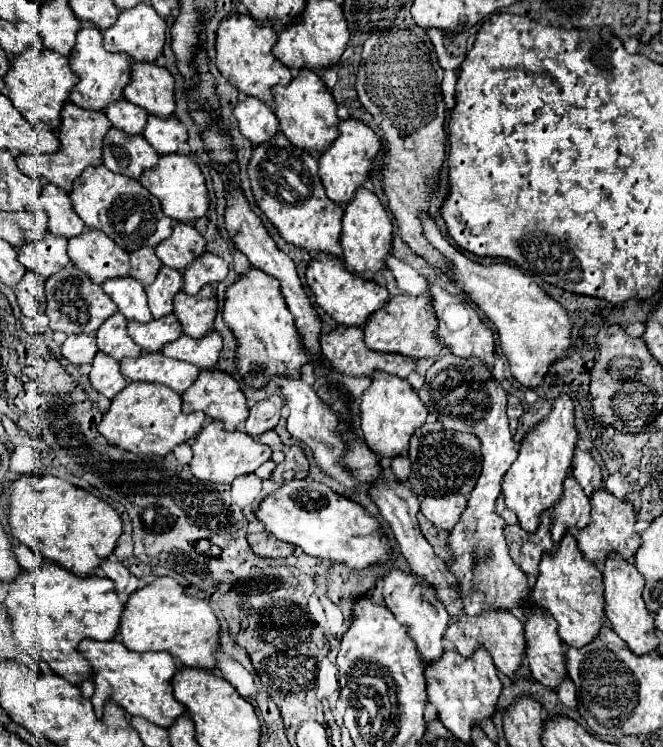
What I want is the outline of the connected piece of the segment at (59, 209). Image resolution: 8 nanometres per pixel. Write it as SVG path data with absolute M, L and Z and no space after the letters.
M44 185L40 203L48 213L50 233L66 239L72 239L84 233L84 221L76 215L68 193L62 193L62 189L58 189L56 185Z

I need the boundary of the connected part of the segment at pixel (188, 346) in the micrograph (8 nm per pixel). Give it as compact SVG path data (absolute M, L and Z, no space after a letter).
M212 331L206 337L202 337L202 341L194 341L182 335L178 341L174 341L174 345L166 345L162 353L166 357L192 363L198 369L214 369L220 357L220 349L222 349L222 337L216 331Z

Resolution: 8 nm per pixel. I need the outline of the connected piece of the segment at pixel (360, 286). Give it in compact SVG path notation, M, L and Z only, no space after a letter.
M324 253L314 255L314 259L308 265L306 279L308 279L308 287L314 293L318 307L322 307L338 325L346 325L346 327L364 325L366 319L378 309L382 309L390 299L386 287L376 285L376 281L366 281L362 277L352 275L350 271L346 271L342 259L330 257Z

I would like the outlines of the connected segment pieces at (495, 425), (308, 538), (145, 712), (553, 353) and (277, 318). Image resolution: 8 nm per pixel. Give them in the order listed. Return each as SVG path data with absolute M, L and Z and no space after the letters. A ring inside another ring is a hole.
M448 353L428 369L426 383L418 395L428 411L438 417L444 429L468 431L482 441L484 467L480 479L470 493L468 507L448 537L450 549L454 553L454 565L450 565L450 571L458 577L458 585L462 585L466 615L482 615L488 609L512 611L528 607L532 593L528 577L510 559L504 539L506 523L496 513L496 499L502 491L502 477L518 455L518 451L514 451L514 441L506 417L506 391L498 385L492 371L480 359L464 359ZM482 549L494 549L494 561L490 561L486 569L478 569L478 557L482 557Z
M310 479L288 481L260 503L256 515L266 531L274 533L280 541L302 547L306 555L346 563L350 569L384 565L394 559L392 545L382 533L380 523L362 505L334 493L324 483Z
M86 639L78 649L94 667L96 693L92 697L92 705L98 719L102 719L102 711L108 701L120 705L128 715L140 715L164 729L168 729L186 711L186 707L174 699L172 677L176 675L178 665L170 653L134 653L116 639L106 643Z
M422 217L426 225L428 241L446 255L454 269L450 275L466 285L470 291L470 299L478 305L478 309L496 325L500 335L500 347L510 363L510 371L514 379L528 389L536 389L542 385L544 375L548 373L550 365L564 359L572 351L572 323L568 319L566 309L554 301L544 289L540 289L526 273L522 273L516 265L510 263L494 263L494 265L480 265L470 261L462 251L454 249L448 239L438 231L436 223L428 217Z
M250 269L248 275L240 277L232 287L228 287L222 313L224 323L230 327L238 343L236 371L248 387L262 389L272 377L300 379L300 369L312 361L312 355L306 353L302 345L294 317L288 311L280 285L274 281L274 277L260 273L258 269Z

